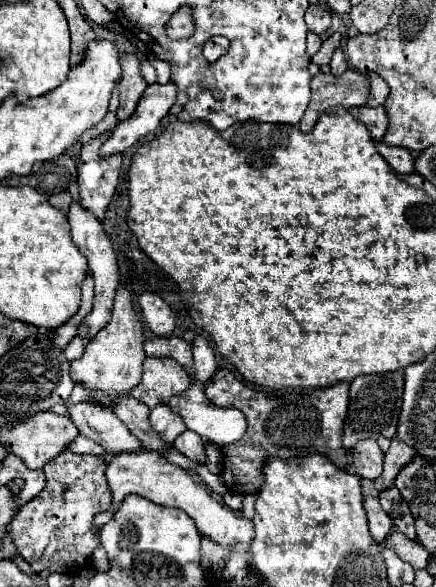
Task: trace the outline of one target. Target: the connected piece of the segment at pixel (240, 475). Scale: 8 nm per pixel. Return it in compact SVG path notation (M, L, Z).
M219 369L215 377L205 385L205 395L219 407L235 407L247 419L245 435L227 447L223 447L223 481L231 491L255 493L263 487L261 467L265 459L299 457L299 455L325 455L339 469L347 465L347 449L343 447L343 423L349 407L349 383L337 383L327 389L293 391L285 395L273 395L253 389L241 383L229 369Z

